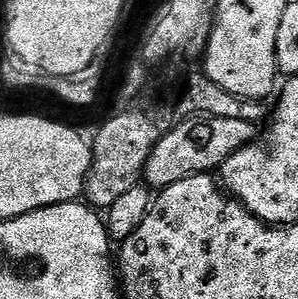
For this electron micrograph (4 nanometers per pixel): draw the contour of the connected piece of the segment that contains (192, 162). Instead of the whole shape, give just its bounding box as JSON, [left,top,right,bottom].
[144,115,256,189]

